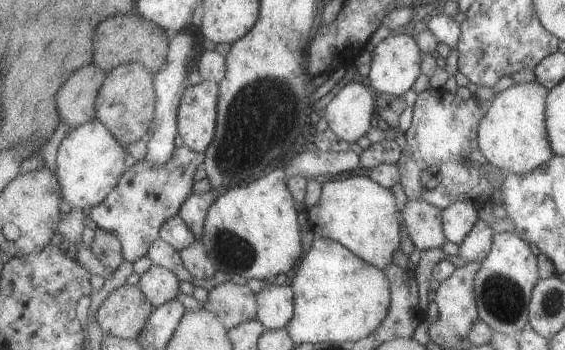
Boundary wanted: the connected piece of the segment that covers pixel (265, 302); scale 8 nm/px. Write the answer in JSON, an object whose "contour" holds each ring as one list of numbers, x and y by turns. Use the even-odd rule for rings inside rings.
{"contour":[[266,285,266,288,258,293,259,297,259,317,267,325,267,329,279,329,289,325,294,318,294,288,292,285]]}

